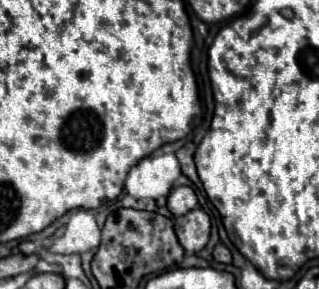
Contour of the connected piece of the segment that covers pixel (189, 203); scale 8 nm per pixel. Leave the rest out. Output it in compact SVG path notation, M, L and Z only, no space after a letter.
M177 186L171 190L167 206L173 216L183 216L185 212L189 212L197 206L197 196L189 186Z

